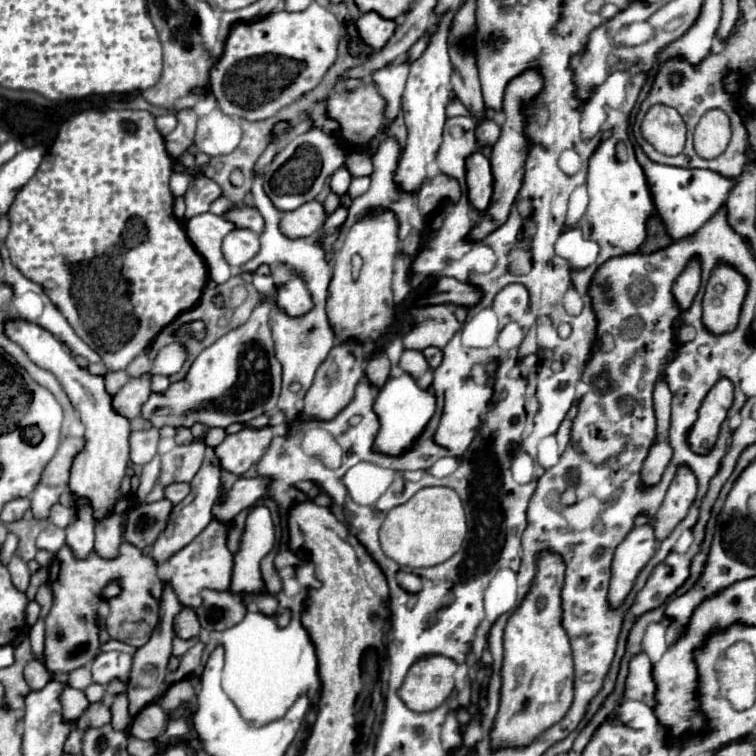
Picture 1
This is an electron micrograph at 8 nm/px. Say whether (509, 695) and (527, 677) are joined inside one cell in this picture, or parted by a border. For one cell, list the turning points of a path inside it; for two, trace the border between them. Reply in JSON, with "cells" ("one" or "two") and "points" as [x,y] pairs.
{"cells":"one","points":[[514,695]]}

